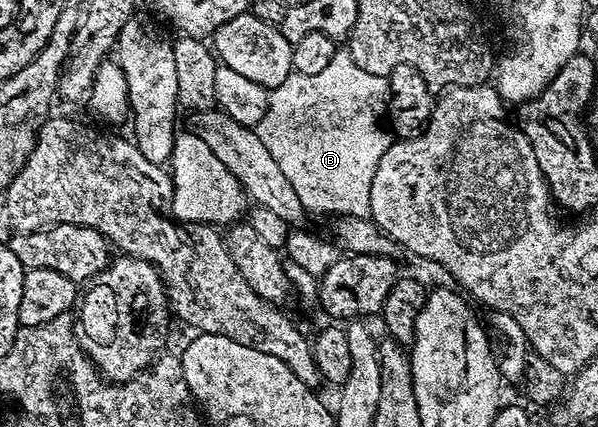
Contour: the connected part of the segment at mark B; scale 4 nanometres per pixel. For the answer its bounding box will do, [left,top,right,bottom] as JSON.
[258,47,393,217]

